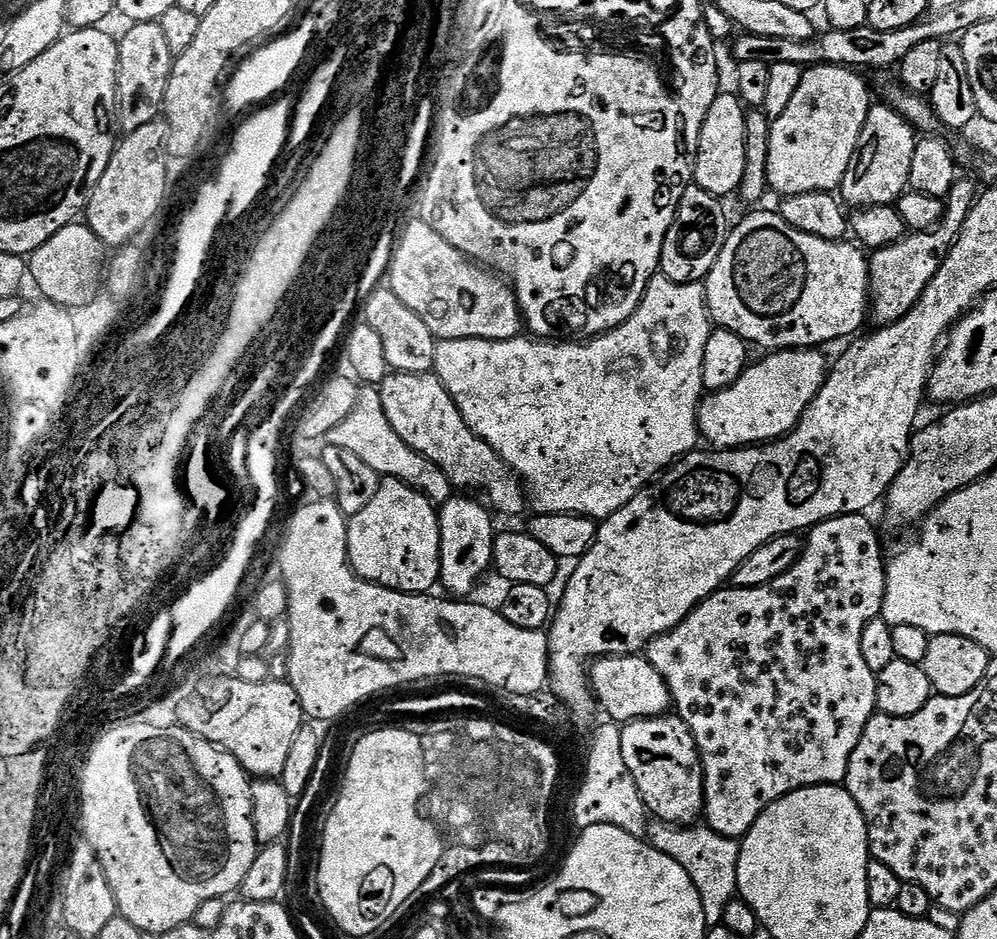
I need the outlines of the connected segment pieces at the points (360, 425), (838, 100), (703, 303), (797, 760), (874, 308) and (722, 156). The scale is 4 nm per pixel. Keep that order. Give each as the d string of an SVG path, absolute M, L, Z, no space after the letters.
M361 387L358 402L354 402L354 410L350 410L350 415L343 422L338 422L334 430L330 430L326 443L338 446L338 450L350 450L350 454L355 454L361 462L366 462L366 466L370 466L370 470L382 478L406 482L406 486L418 490L437 506L453 499L454 489L446 474L442 474L434 462L422 458L422 454L406 446L406 442L398 438L398 430L390 426L390 418L386 418L386 410L382 410L379 387Z
M813 64L811 68L804 69L804 77L802 78L802 82L798 82L798 90L794 94L794 99L790 101L790 106L786 106L786 110L777 120L772 121L772 129L770 130L770 158L768 159L768 187L774 193L777 192L777 197L783 198L785 196L793 196L794 194L810 194L811 192L830 192L835 193L837 189L840 187L840 183L846 178L846 174L848 173L848 167L852 164L852 161L856 158L856 151L860 148L860 139L862 138L862 126L866 126L866 118L868 117L868 112L872 108L874 103L874 97L868 93L868 84L863 80L861 73L859 71L838 66L834 66L833 64Z
M663 274L653 276L648 284L648 289L644 291L644 296L640 300L640 305L635 314L626 322L622 322L622 326L618 326L609 332L603 332L600 336L593 336L587 342L545 342L539 338L517 338L514 340L440 340L436 346L436 367L434 374L442 382L442 386L450 394L450 398L454 398L454 402L458 406L458 410L462 414L462 418L470 426L470 430L478 438L482 438L493 448L494 451L502 458L502 462L507 464L511 471L520 477L527 495L536 503L535 511L537 513L548 513L550 515L580 515L586 516L592 521L603 522L609 516L613 516L618 510L622 510L622 506L626 506L638 495L643 488L647 488L653 483L665 470L672 467L677 460L688 455L689 452L697 451L698 444L696 440L701 439L700 425L696 423L696 414L700 407L702 397L705 395L706 389L702 382L702 354L706 354L706 338L710 338L713 330L713 323L708 314L708 299L704 293L703 283L698 284L679 284L678 282L670 282L670 278L666 278Z
M864 514L836 516L832 520L823 520L807 533L804 540L804 553L800 561L789 572L774 578L766 586L753 588L737 588L725 586L712 596L708 596L678 626L674 626L666 634L655 636L648 643L646 658L662 674L666 686L672 695L675 715L684 721L696 739L696 748L700 752L700 764L704 768L704 814L707 827L718 834L733 838L743 838L754 826L756 819L778 798L790 794L799 788L809 788L815 784L843 785L848 773L850 754L854 754L854 746L862 738L862 730L866 730L866 722L877 715L876 677L877 673L866 666L862 659L862 630L871 620L880 616L884 605L886 590L886 555L880 549L880 536L874 525Z
M957 179L956 185L951 188L946 197L944 216L940 219L940 225L928 232L908 232L898 242L877 248L871 253L868 263L870 274L870 320L873 325L883 326L893 324L910 310L922 298L926 286L934 282L934 274L942 270L942 262L950 254L954 242L959 238L962 226L970 214L970 210L978 199L978 187L972 180Z
M731 95L714 98L714 106L710 106L698 138L694 182L718 198L725 198L731 192L733 195L739 189L742 174L746 174L746 105L739 95Z

